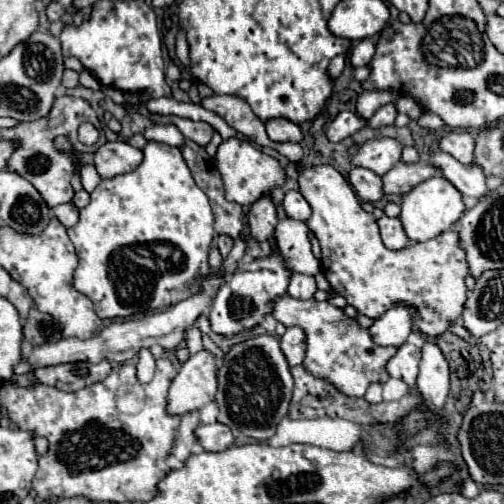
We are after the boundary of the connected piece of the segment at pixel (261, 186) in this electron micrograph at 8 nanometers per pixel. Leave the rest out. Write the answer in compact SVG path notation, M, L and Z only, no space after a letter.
M230 138L220 144L218 154L216 154L216 166L224 180L226 198L240 206L254 204L260 196L282 186L286 180L286 170L280 166L280 162L276 158L264 154L260 148L252 146L248 140L240 140L240 138Z

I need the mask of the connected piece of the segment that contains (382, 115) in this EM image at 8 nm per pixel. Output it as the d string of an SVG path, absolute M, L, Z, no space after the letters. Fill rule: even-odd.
M390 102L390 104L386 104L386 106L382 106L382 108L378 108L378 110L374 112L374 116L368 120L368 126L372 126L372 128L390 126L390 124L394 124L396 114L398 114L396 104L394 104L394 102Z

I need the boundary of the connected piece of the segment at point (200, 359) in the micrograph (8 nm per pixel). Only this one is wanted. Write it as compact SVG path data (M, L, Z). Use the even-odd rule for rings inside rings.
M200 350L192 354L172 380L168 394L168 414L186 414L210 404L218 388L216 358Z

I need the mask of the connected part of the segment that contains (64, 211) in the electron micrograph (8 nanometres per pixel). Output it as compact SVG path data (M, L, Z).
M70 202L52 208L52 212L66 228L70 228L70 226L74 226L78 222L78 208L74 204L70 204Z

